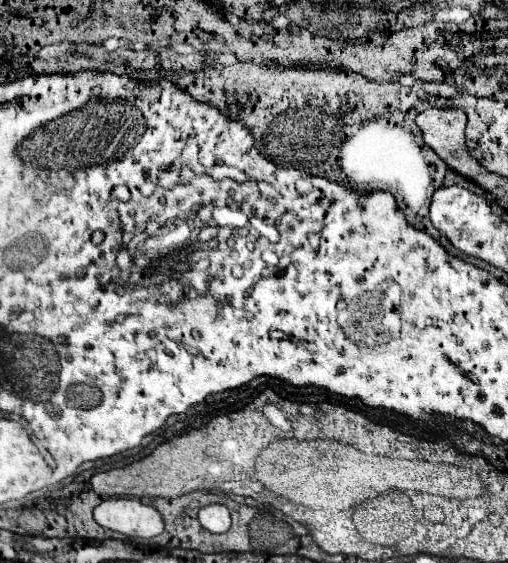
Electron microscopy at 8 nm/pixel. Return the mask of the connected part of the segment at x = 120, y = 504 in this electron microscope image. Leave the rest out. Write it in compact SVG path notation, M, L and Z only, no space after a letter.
M107 498L95 508L93 516L99 526L125 536L153 538L163 532L161 514L135 498Z

